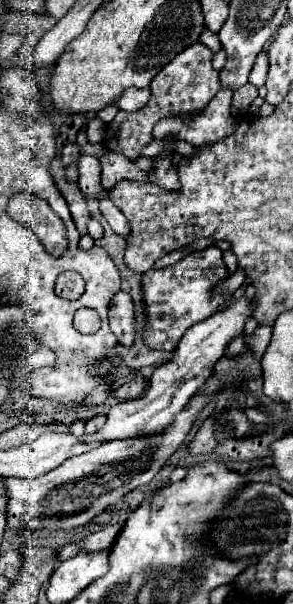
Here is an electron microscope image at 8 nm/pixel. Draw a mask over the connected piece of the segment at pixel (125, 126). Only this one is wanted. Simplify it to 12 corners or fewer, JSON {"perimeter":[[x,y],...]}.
{"perimeter":[[212,50],[180,52],[148,104],[118,112],[108,138],[136,158],[166,114],[200,112],[218,94]]}

